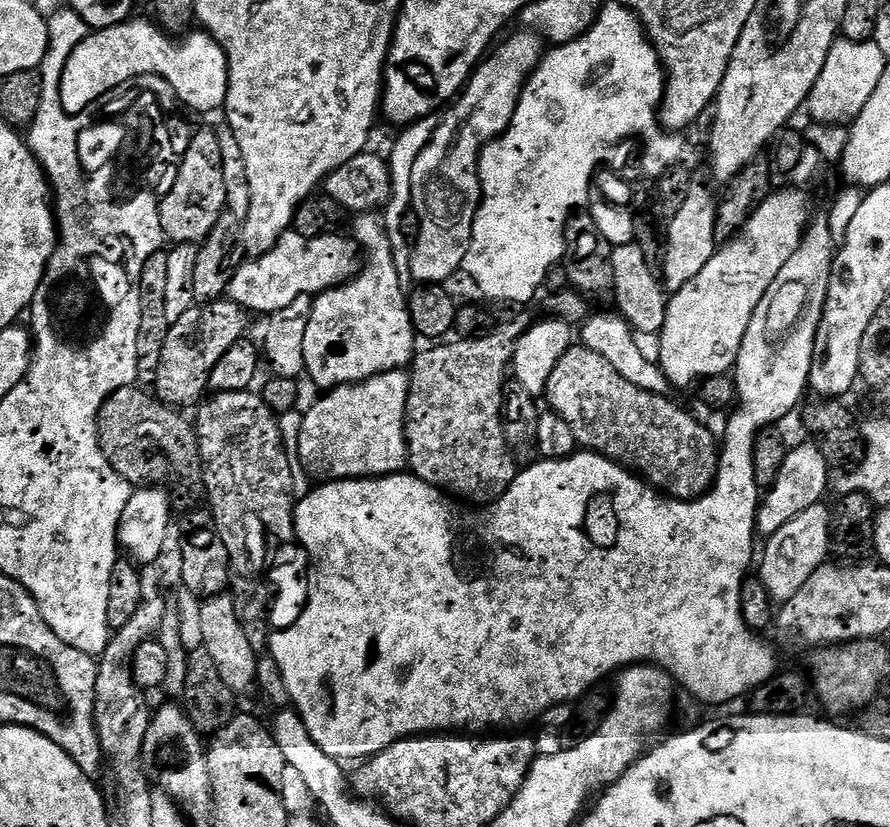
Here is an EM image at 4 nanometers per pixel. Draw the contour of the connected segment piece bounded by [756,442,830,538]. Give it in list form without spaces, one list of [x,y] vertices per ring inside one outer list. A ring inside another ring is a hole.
[[[808,443],[800,444],[797,448],[795,445],[789,451],[786,462],[782,462],[782,470],[778,478],[773,482],[772,487],[763,493],[760,508],[756,512],[756,530],[761,537],[773,536],[775,532],[782,530],[782,526],[786,526],[786,522],[798,518],[802,510],[819,504],[825,499],[824,491],[830,488],[830,478],[828,482],[830,467],[817,445]]]

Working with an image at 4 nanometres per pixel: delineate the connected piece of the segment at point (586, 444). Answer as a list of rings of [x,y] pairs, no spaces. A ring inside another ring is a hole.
[[[583,346],[569,348],[567,354],[558,362],[558,366],[554,368],[554,374],[550,376],[546,393],[547,407],[562,418],[566,418],[570,430],[574,430],[574,438],[581,449],[596,452],[599,456],[604,456],[608,460],[613,460],[615,464],[620,464],[622,467],[635,472],[637,476],[643,478],[653,488],[663,492],[666,496],[671,496],[673,500],[699,500],[712,487],[716,478],[716,467],[720,464],[718,440],[717,437],[716,440],[712,437],[712,432],[706,425],[699,424],[690,413],[683,412],[674,401],[667,400],[666,397],[667,395],[659,392],[642,390],[638,386],[634,386],[634,382],[626,382],[626,378],[622,378],[622,374],[618,374],[618,370],[614,370],[614,366],[610,366],[610,362],[606,362],[606,358],[602,358],[602,354],[594,354],[594,350]]]

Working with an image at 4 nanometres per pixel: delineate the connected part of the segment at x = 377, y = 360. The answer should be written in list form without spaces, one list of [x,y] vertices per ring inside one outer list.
[[[357,215],[351,232],[366,253],[367,267],[351,282],[321,292],[311,301],[312,313],[306,316],[304,371],[320,390],[362,384],[382,372],[407,369],[417,355],[418,337],[408,313],[406,288],[404,292],[400,285],[400,272],[392,257],[392,240],[378,217]]]

